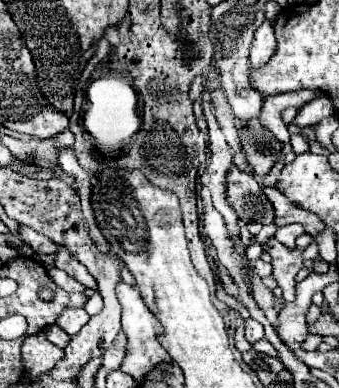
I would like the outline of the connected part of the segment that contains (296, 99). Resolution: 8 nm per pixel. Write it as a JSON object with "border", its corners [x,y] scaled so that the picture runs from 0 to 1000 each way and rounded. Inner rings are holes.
{"border":[[[864,235],[864,240],[829,240],[829,245],[794,245],[776,250],[776,276],[764,312],[776,327],[788,327],[829,369],[853,369],[853,338],[847,322],[829,307],[829,286],[847,276],[888,276],[929,255],[941,235]]]}

